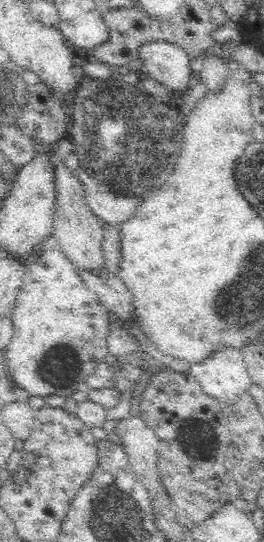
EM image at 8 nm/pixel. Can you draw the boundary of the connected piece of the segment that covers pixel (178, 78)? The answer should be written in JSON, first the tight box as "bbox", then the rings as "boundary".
{"bbox":[139,41,193,105],"boundary":[[[155,41],[143,45],[139,49],[139,57],[143,63],[143,72],[148,72],[163,87],[167,87],[177,105],[179,96],[188,90],[187,85],[193,75],[186,51],[177,44]]]}

